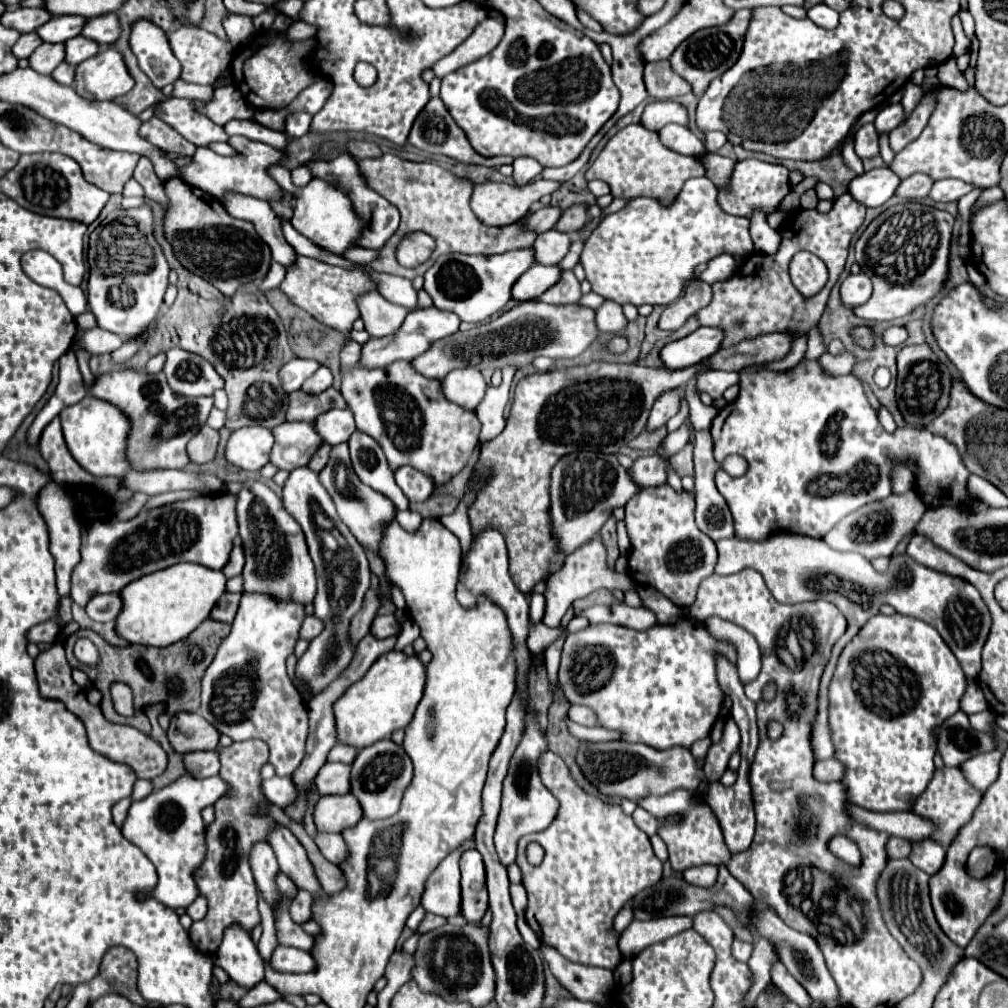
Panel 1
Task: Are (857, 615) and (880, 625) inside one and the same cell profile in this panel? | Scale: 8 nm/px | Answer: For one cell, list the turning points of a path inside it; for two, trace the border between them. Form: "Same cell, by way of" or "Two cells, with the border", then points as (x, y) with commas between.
Two cells, with the border (840, 655), (846, 648), (846, 645), (859, 633), (859, 630), (872, 617), (880, 614)

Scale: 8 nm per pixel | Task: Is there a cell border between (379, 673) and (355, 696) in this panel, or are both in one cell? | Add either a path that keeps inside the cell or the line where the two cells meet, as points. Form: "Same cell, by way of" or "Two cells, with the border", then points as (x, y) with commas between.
Same cell, by way of (366, 684)

